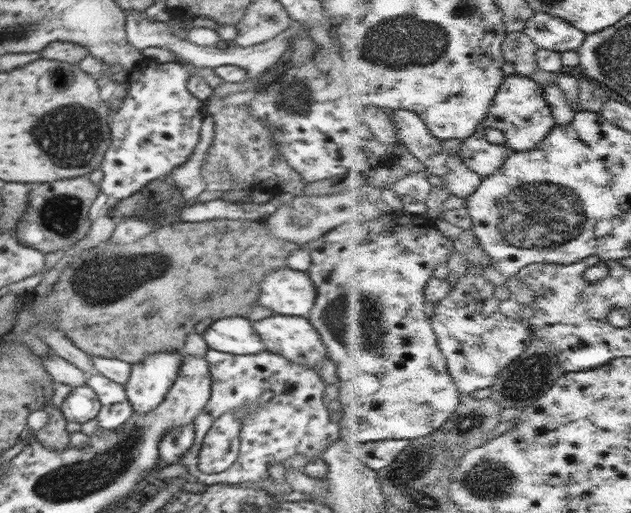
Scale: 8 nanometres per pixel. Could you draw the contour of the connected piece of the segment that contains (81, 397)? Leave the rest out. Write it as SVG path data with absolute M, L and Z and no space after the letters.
M78 386L64 398L61 413L66 422L76 422L82 425L97 418L101 410L100 403L96 392L90 386Z

